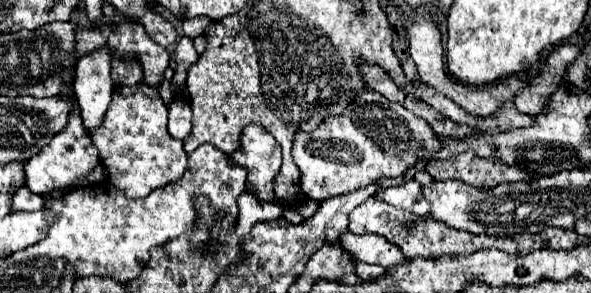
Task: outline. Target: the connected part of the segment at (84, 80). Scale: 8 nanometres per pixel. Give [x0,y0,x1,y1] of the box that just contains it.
[74,50,114,130]

